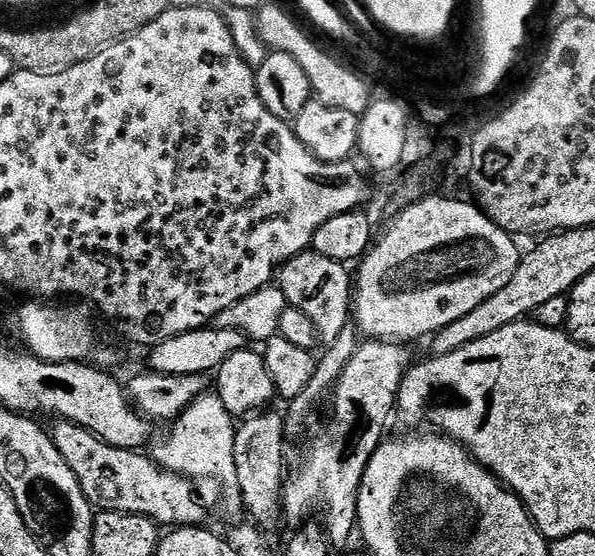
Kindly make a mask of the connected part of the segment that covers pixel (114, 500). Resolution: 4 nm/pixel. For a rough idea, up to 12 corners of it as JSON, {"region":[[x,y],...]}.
{"region":[[79,424],[52,435],[95,509],[198,526],[185,476]]}

